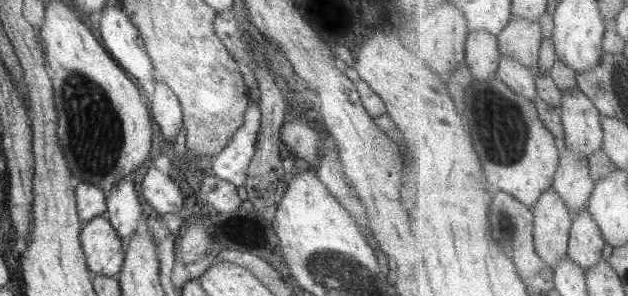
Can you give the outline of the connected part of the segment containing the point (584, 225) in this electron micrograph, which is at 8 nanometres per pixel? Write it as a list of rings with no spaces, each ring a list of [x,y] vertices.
[[[590,209],[575,215],[572,227],[570,257],[578,261],[588,272],[600,265],[607,238],[604,237],[600,223]]]

